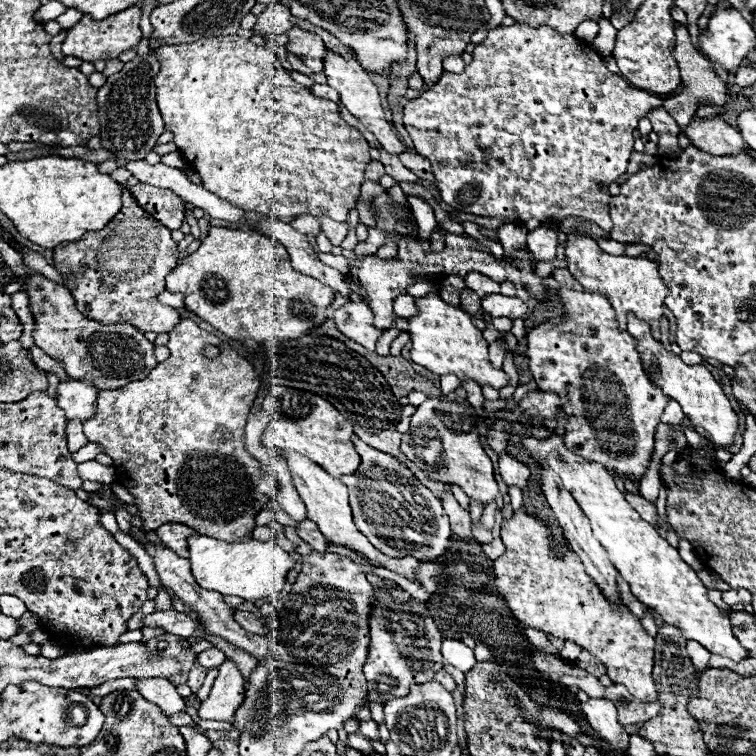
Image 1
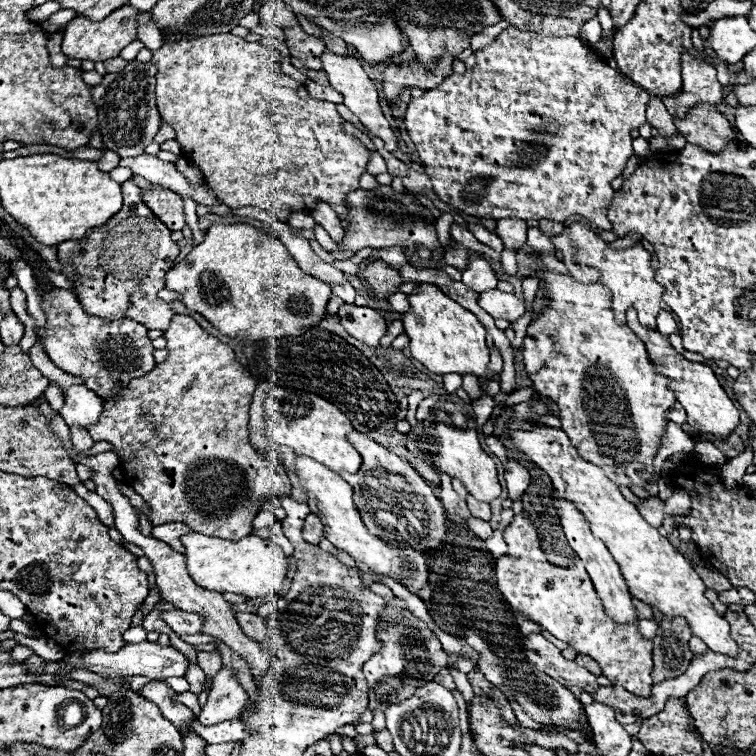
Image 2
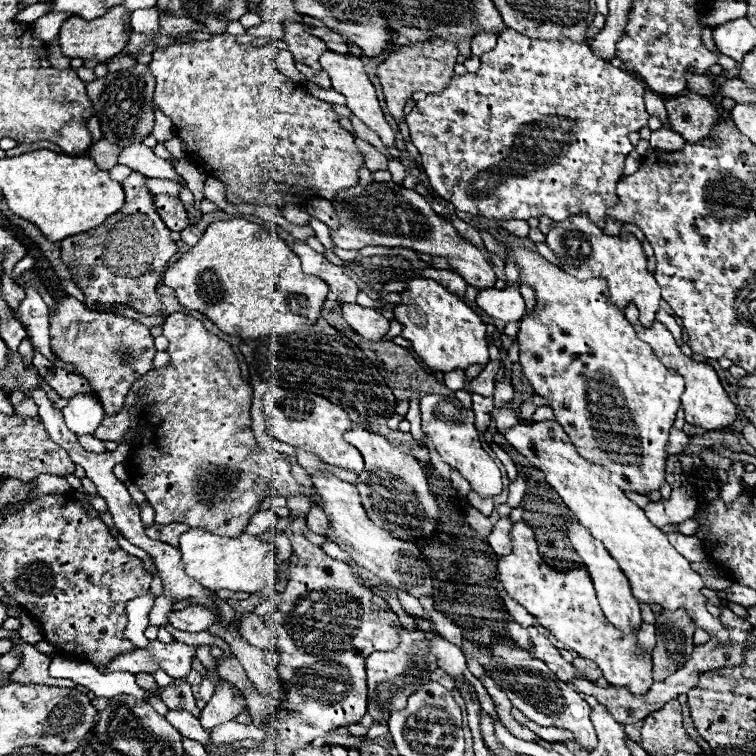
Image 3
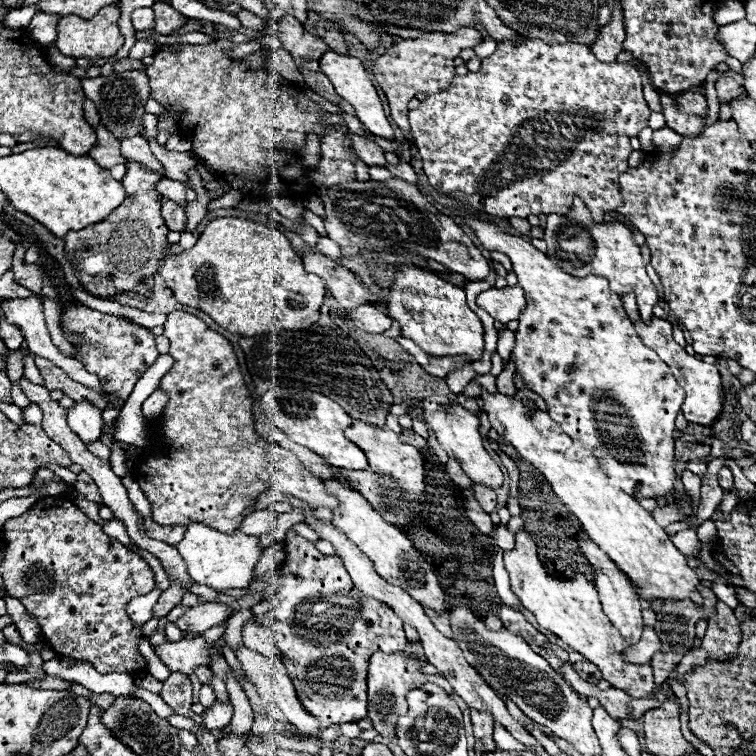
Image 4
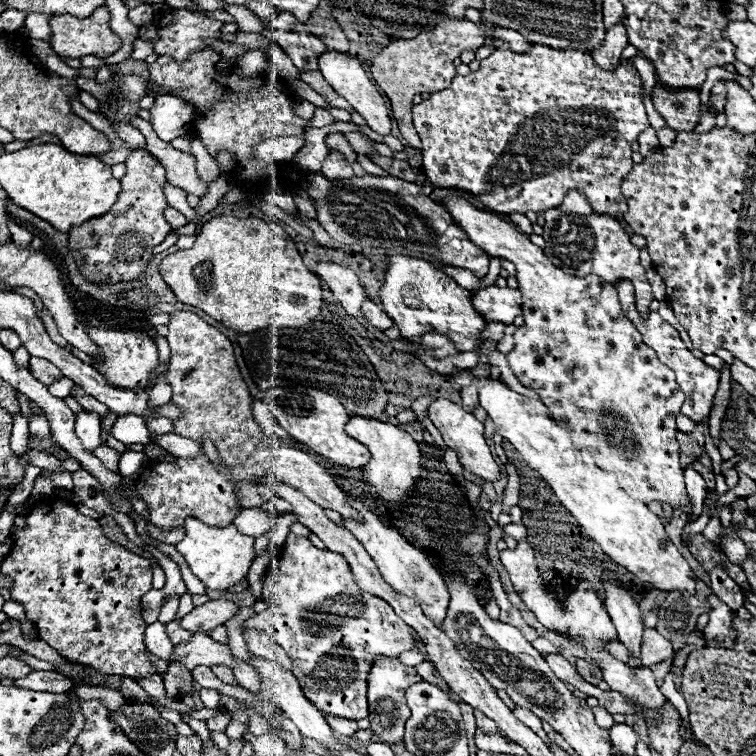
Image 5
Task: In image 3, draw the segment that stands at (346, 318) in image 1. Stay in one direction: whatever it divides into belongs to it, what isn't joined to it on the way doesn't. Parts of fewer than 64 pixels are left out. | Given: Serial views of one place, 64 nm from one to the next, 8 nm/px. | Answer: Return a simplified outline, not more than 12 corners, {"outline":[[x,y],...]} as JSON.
{"outline":[[342,306],[344,322],[362,338],[378,342],[390,328],[380,310]]}

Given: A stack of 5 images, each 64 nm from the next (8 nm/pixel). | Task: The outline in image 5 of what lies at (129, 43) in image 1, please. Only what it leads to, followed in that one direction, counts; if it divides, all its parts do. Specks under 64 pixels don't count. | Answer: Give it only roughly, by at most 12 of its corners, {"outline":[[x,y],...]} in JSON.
{"outline":[[110,10],[90,18],[54,14],[50,44],[60,58],[106,58],[122,40]]}

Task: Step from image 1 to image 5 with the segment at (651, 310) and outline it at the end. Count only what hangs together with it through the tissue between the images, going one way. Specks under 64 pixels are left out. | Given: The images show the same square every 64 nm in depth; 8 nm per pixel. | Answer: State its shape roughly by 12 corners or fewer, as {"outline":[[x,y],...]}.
{"outline":[[570,190],[544,212],[544,254],[572,276],[632,280],[654,300],[640,250]]}

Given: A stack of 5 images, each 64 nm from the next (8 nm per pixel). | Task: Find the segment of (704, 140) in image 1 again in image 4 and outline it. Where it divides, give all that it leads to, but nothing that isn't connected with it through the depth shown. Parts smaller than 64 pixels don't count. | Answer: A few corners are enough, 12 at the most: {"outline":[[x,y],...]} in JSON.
{"outline":[[700,92],[660,94],[666,126],[696,138],[706,128]]}

